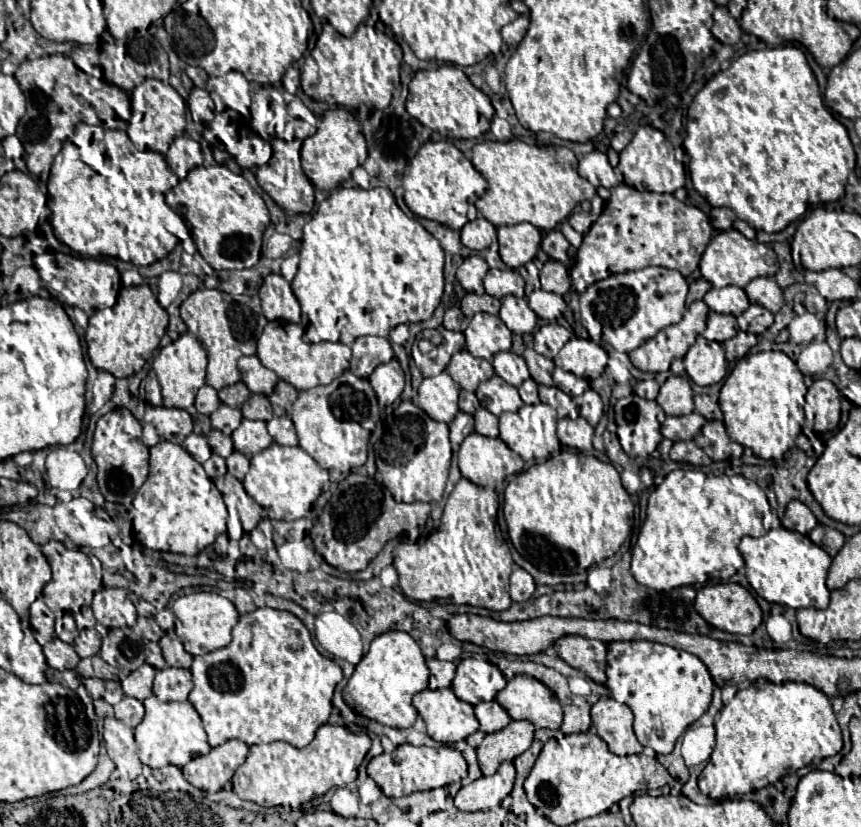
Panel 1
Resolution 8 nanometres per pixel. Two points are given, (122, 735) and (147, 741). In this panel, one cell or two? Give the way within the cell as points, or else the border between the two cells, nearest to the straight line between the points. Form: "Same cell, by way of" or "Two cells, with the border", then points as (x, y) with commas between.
Two cells, with the border (135, 729), (134, 734), (135, 741), (137, 744), (138, 756), (140, 757), (140, 762), (142, 762), (143, 765)

